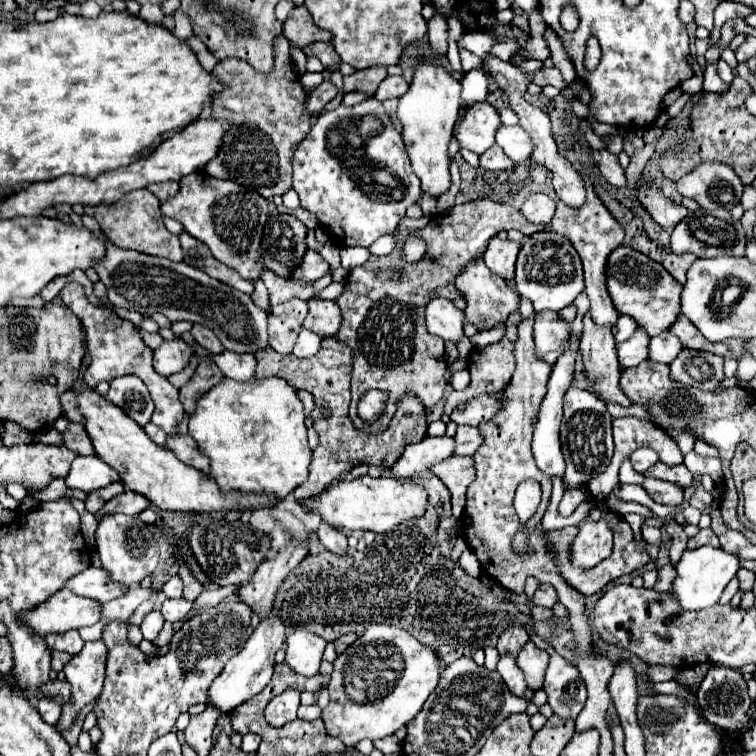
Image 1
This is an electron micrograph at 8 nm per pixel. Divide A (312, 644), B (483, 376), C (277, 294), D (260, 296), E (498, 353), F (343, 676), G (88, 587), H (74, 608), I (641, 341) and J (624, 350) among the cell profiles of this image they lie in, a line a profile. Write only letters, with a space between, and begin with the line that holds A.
A
B E
C
D
F
G
H
I J

